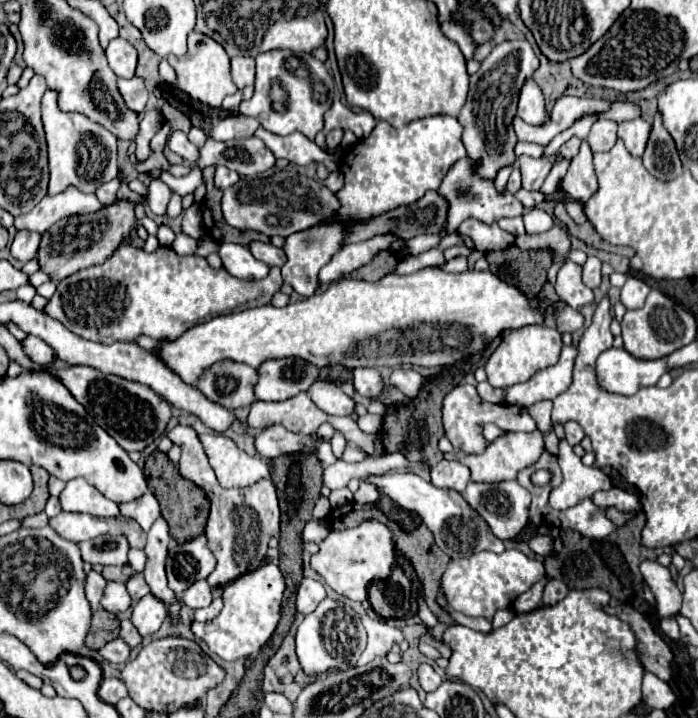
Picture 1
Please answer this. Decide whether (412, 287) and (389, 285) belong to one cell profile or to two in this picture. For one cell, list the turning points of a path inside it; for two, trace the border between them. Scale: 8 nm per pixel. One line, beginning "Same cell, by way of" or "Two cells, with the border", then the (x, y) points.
Same cell, by way of (401, 291)

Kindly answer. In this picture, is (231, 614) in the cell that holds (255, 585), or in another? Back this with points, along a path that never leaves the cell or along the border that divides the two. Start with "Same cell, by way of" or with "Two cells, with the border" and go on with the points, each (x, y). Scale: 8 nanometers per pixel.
Same cell, by way of (243, 601)

